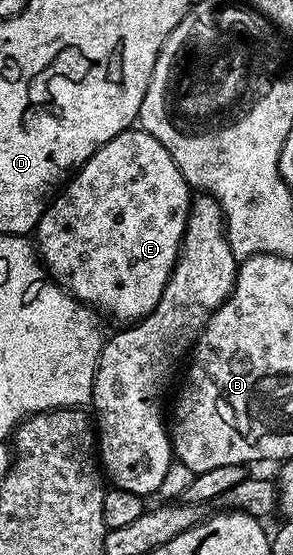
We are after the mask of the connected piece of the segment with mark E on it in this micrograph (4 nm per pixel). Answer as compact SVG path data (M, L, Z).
M130 129L119 133L111 141L107 141L93 154L87 162L73 172L71 178L48 200L45 212L37 222L35 228L35 250L47 272L48 278L54 283L61 284L78 303L86 307L96 309L102 316L110 315L113 319L122 319L122 324L129 325L134 321L140 321L152 313L155 305L163 297L163 289L171 277L173 267L177 264L177 254L181 251L181 242L185 236L185 226L189 220L189 208L191 206L191 188L179 165L167 153L167 149L151 133L140 129Z

